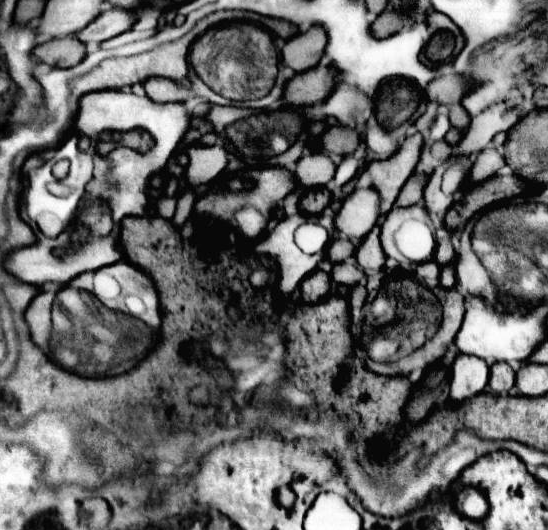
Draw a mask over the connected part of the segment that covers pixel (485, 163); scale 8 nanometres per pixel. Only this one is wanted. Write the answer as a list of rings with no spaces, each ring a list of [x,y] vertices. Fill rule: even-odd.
[[[485,148],[477,154],[475,164],[469,172],[469,180],[471,182],[483,182],[483,180],[495,176],[497,170],[503,166],[505,166],[505,156],[499,154],[495,148]]]

